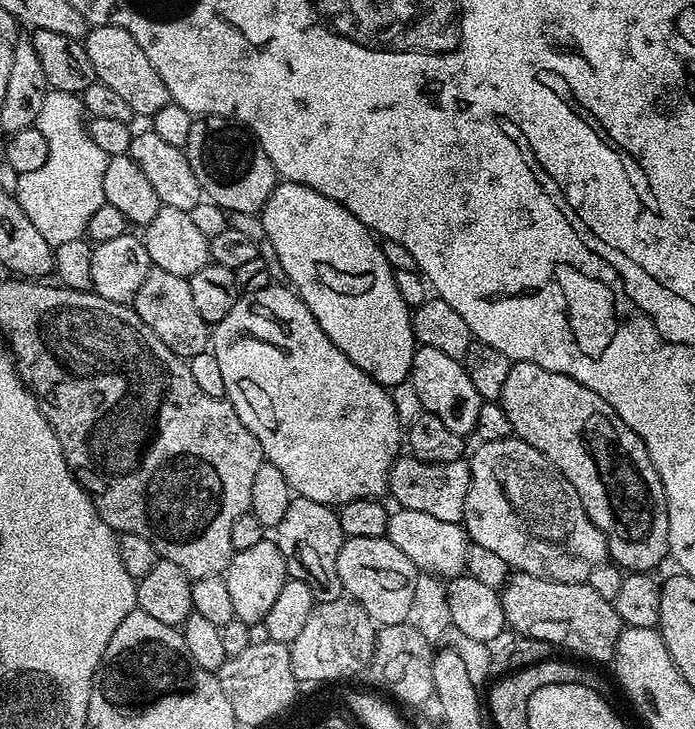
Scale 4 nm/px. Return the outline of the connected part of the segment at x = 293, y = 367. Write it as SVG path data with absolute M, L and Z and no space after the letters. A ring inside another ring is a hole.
M269 286L257 292L245 292L234 302L230 314L222 318L211 329L210 350L214 358L218 358L218 366L222 370L222 378L226 382L226 399L234 406L238 418L258 438L262 446L267 463L278 466L282 474L286 474L286 482L292 487L293 493L310 498L314 502L322 502L329 506L343 506L351 500L370 500L383 497L390 484L392 463L402 452L402 424L396 413L396 404L388 397L389 389L379 384L373 376L362 371L341 348L337 346L322 330L322 326L314 318L314 314L304 305L303 300L296 295L291 287L276 288Z

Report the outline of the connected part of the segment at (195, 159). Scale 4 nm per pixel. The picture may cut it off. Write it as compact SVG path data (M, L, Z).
M227 116L193 119L186 151L201 193L229 214L259 213L278 183L276 167L258 150L252 133Z

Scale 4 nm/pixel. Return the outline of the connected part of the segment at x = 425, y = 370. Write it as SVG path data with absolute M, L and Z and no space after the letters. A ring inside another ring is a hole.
M434 346L417 347L412 355L411 384L423 411L442 418L442 423L454 430L454 434L468 438L475 433L482 401L461 361L450 358L450 354L442 354L442 350L434 350Z

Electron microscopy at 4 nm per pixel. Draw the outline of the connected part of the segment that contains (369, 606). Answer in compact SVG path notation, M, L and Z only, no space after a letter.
M383 536L345 539L338 554L336 573L338 578L342 578L345 593L357 600L377 625L403 624L407 621L418 571L414 562L394 542Z

